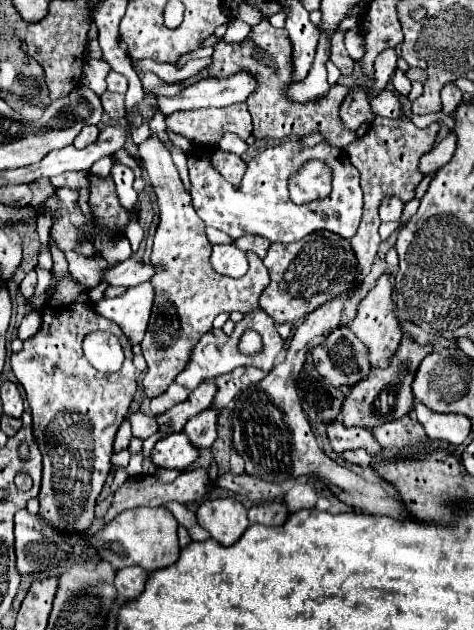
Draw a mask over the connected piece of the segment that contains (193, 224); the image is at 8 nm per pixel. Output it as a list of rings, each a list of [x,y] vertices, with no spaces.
[[[154,135],[140,143],[138,149],[148,169],[148,179],[152,181],[160,207],[160,223],[154,235],[150,257],[158,271],[152,277],[156,299],[148,331],[144,335],[144,341],[140,343],[142,355],[148,363],[148,371],[142,379],[144,395],[156,397],[158,393],[168,389],[168,385],[180,371],[186,369],[186,361],[190,361],[190,349],[198,343],[198,337],[212,329],[212,321],[216,319],[216,315],[232,311],[240,311],[242,315],[246,315],[258,309],[258,297],[268,287],[270,275],[264,263],[252,252],[246,252],[249,269],[244,277],[232,279],[216,273],[210,265],[212,245],[206,237],[204,221],[196,215],[190,203],[190,195],[180,181],[170,151]]]

